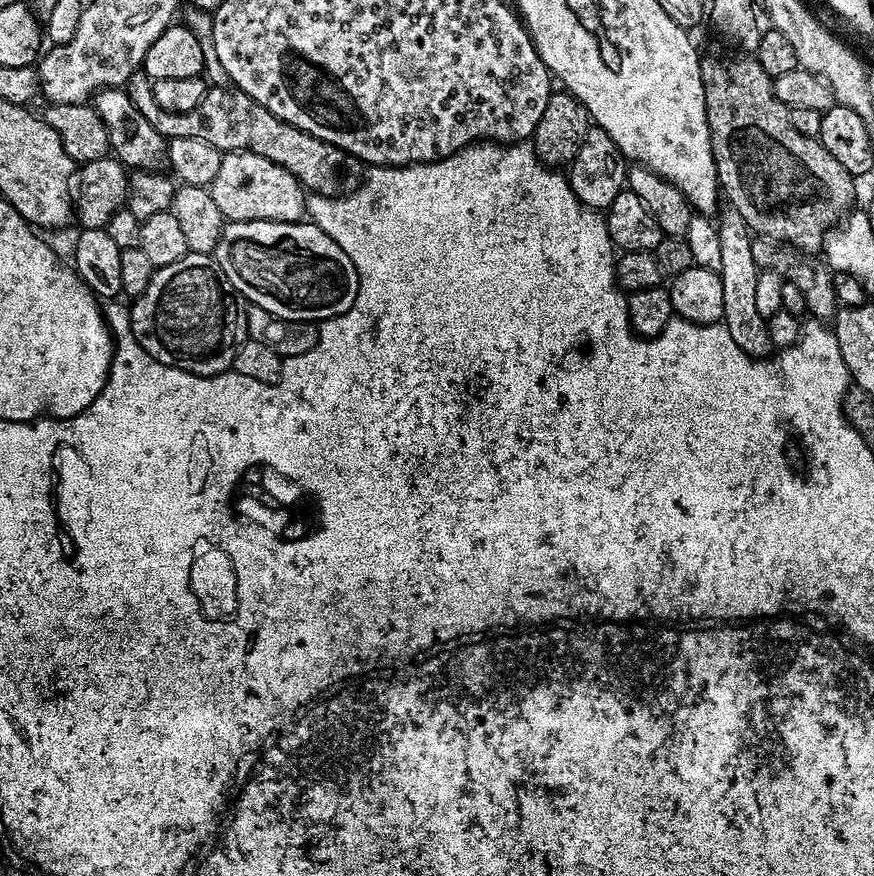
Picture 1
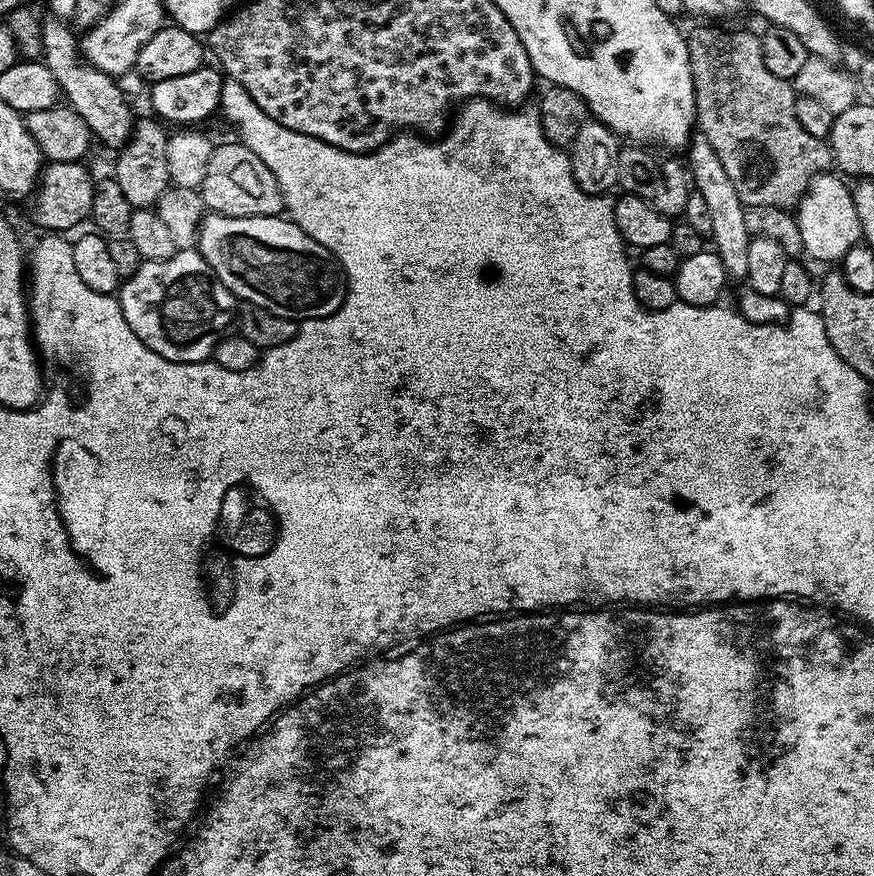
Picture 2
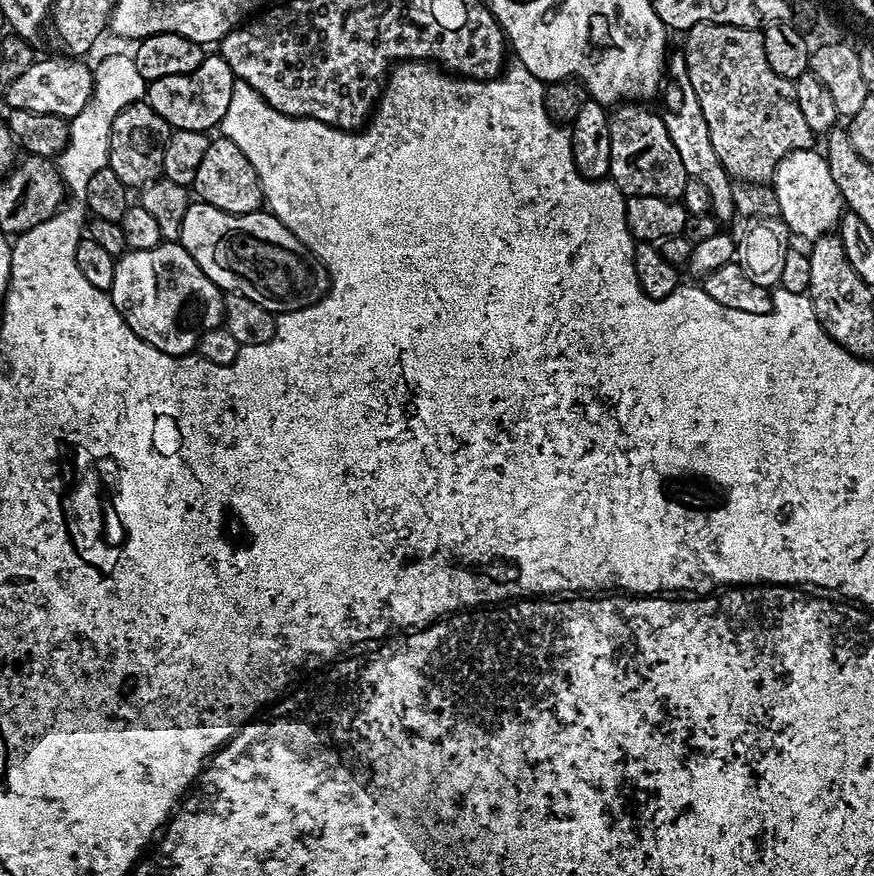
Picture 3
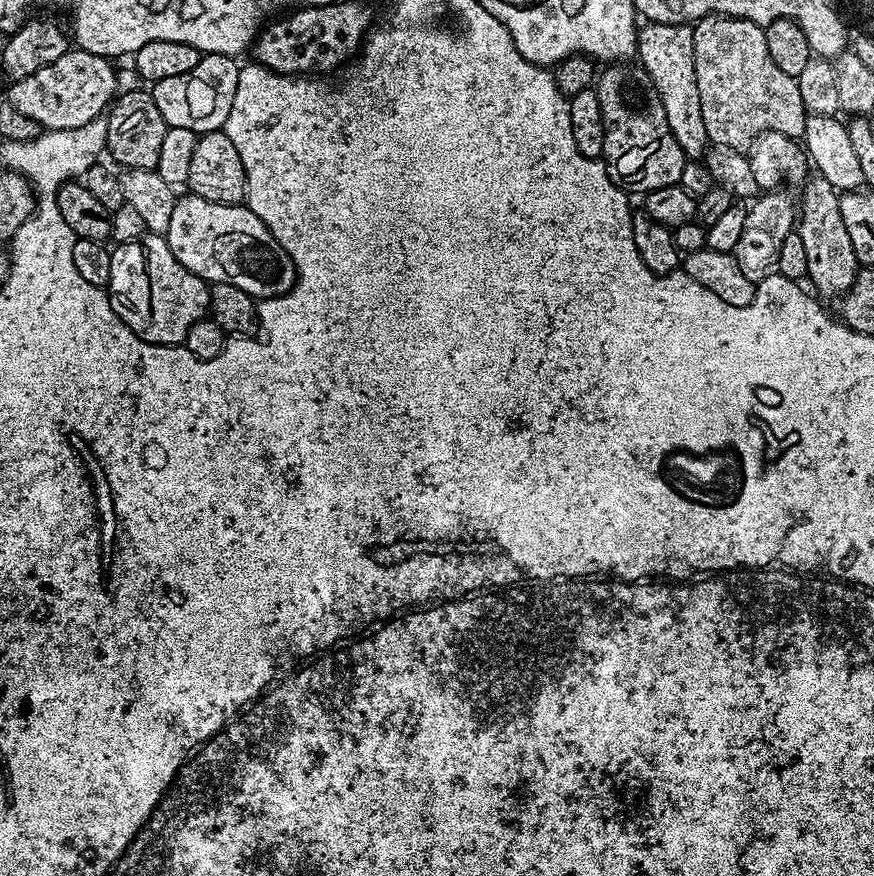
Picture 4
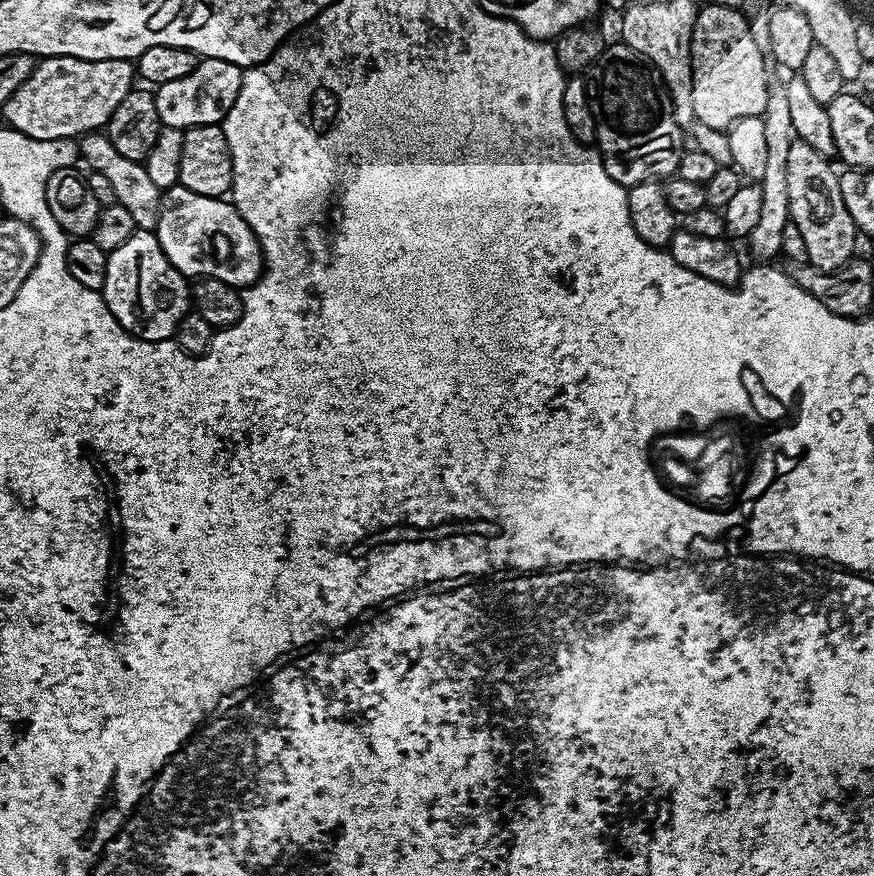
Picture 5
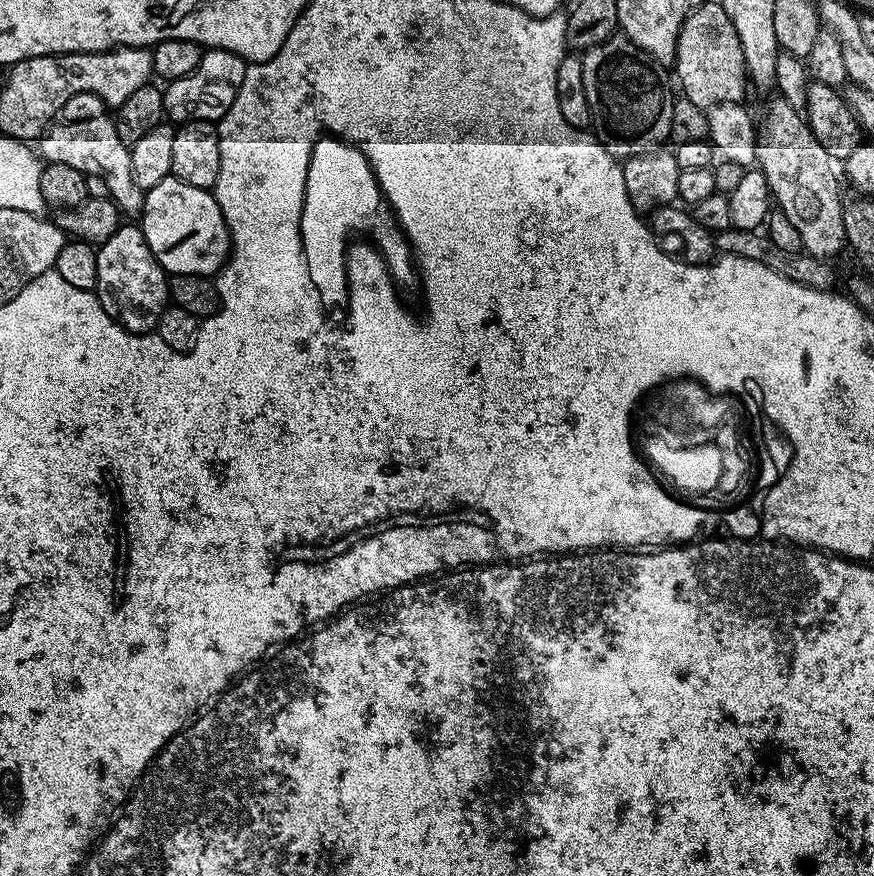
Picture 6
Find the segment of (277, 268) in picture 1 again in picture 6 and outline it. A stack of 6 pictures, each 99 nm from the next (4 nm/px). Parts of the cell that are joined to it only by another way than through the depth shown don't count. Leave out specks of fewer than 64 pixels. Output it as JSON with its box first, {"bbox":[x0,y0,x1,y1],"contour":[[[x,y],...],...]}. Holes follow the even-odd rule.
{"bbox":[138,176,232,277],"contour":[[[167,176],[158,186],[144,194],[144,211],[138,217],[138,227],[150,246],[152,256],[164,271],[178,274],[194,274],[211,277],[227,265],[232,251],[232,237],[222,218],[215,195],[207,188],[190,186],[177,176]]]}

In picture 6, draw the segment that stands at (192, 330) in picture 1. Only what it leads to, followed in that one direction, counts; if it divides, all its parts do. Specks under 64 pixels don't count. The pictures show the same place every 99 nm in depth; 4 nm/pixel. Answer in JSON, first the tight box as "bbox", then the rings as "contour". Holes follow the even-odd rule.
{"bbox":[95,223,169,334],"contour":[[[121,223],[120,229],[105,244],[96,248],[98,262],[98,282],[95,286],[96,297],[100,305],[116,318],[128,332],[148,334],[155,329],[158,318],[169,307],[169,273],[152,256],[146,238],[135,223]]]}

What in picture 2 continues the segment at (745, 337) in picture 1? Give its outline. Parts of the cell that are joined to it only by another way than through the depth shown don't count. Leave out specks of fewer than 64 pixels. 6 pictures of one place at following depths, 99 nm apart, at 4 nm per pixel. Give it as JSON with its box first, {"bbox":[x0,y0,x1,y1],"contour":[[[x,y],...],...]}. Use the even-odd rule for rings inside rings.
{"bbox":[686,135,754,281],"contour":[[[693,135],[687,145],[687,152],[686,167],[690,173],[691,183],[694,185],[694,191],[702,194],[702,198],[706,198],[710,209],[711,247],[722,260],[726,276],[733,281],[734,279],[743,281],[749,269],[749,249],[754,237],[746,230],[744,212],[746,205],[742,202],[742,198],[738,198],[738,190],[734,190],[734,182],[730,182],[730,177],[726,175],[726,170],[722,167],[722,158],[714,154],[714,146],[710,146],[705,136]]]}

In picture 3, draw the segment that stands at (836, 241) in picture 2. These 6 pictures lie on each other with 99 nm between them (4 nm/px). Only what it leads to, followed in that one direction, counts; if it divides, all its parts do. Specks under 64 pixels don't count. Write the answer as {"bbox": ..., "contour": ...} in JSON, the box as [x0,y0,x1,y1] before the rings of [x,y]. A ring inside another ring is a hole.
{"bbox":[770,147,846,238],"contour":[[[815,147],[803,148],[782,157],[770,181],[778,200],[778,216],[797,237],[815,238],[831,233],[839,225],[846,208],[838,182],[834,182],[830,174],[827,155],[816,151]]]}

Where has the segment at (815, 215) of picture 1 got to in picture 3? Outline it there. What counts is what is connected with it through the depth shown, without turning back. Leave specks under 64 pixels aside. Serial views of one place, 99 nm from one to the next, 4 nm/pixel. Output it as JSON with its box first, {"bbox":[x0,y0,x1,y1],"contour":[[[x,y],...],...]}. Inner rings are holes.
{"bbox":[682,20,814,184],"contour":[[[711,20],[702,22],[698,26],[689,28],[683,37],[684,49],[682,55],[686,62],[686,70],[690,74],[690,86],[694,86],[694,94],[698,94],[698,106],[702,106],[702,114],[706,118],[706,126],[710,126],[710,142],[714,142],[714,151],[717,152],[722,166],[728,171],[733,181],[746,183],[768,184],[772,175],[776,172],[778,162],[784,156],[789,156],[794,150],[813,147],[814,133],[810,126],[806,126],[806,117],[802,110],[798,110],[798,98],[796,97],[796,85],[786,78],[778,78],[774,70],[770,70],[770,62],[766,62],[766,46],[762,46],[763,31],[742,26],[726,26],[725,24],[713,24]]]}

